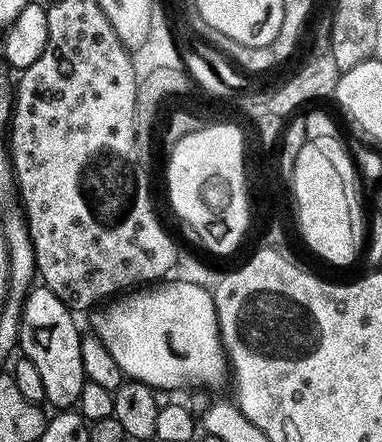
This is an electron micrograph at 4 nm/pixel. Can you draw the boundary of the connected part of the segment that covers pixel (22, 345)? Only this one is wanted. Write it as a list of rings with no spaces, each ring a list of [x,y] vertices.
[[[42,283],[29,289],[20,312],[20,340],[18,349],[23,360],[34,363],[42,379],[44,401],[53,405],[53,410],[68,411],[79,406],[82,387],[85,383],[80,350],[81,330],[76,330],[73,310],[68,309],[54,291]]]

